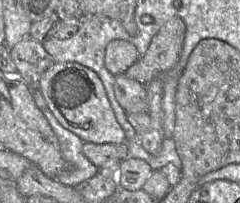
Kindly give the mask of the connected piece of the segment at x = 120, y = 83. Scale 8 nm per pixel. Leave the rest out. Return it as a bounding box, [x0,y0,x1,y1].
[114,74,148,113]

